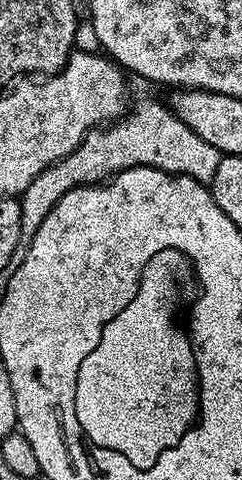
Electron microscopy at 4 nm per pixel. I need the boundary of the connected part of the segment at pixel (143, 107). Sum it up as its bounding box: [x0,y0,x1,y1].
[21,98,221,242]

